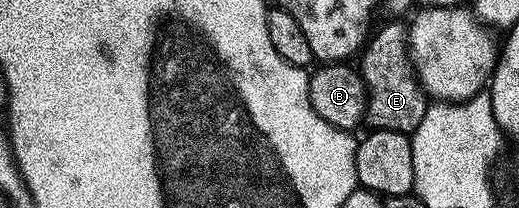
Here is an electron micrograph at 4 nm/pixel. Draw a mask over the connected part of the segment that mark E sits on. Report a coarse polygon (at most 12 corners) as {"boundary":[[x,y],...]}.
{"boundary":[[407,26],[370,35],[357,58],[371,130],[410,136],[429,98]]}

